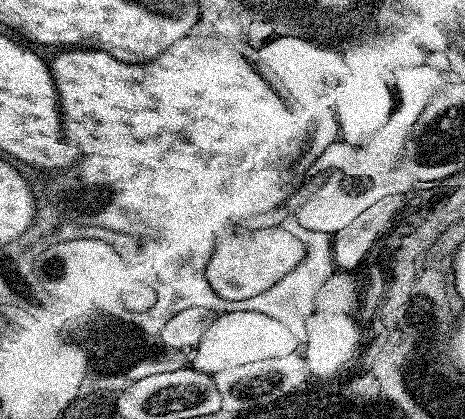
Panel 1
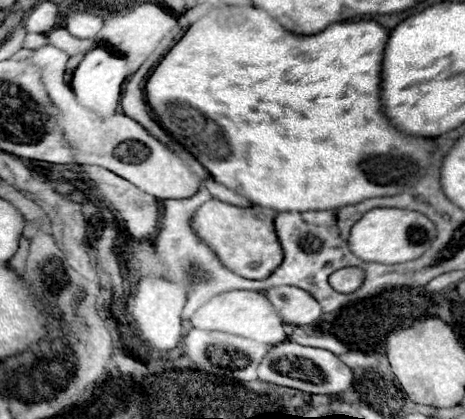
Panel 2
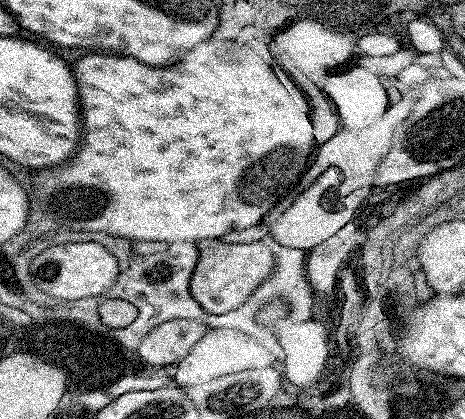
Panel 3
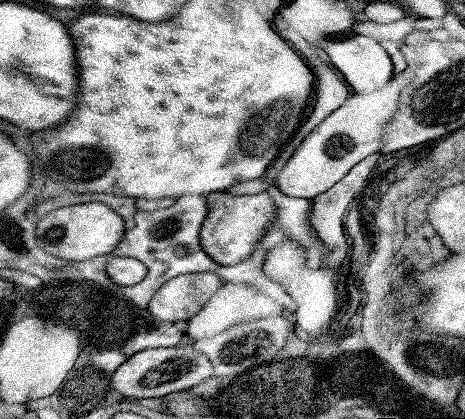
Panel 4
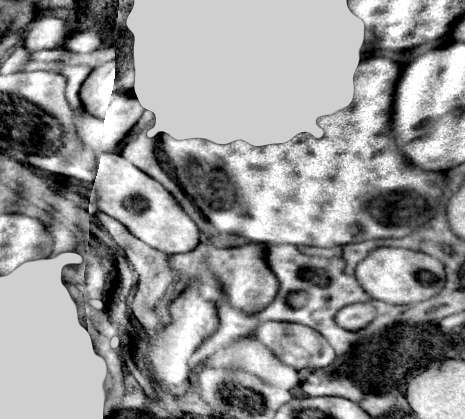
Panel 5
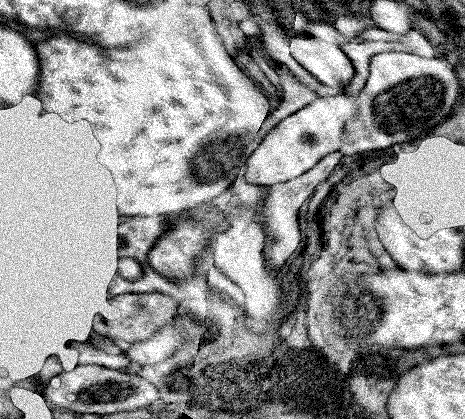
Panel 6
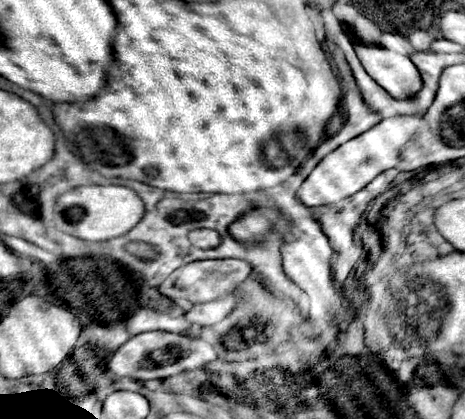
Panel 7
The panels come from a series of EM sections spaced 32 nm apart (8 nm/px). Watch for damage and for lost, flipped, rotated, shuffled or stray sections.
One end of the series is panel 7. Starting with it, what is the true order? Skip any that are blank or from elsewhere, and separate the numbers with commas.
7, 6, 5, 4, 3, 2, 1

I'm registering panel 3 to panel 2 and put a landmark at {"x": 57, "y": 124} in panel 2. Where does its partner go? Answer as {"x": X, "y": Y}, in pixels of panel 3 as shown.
{"x": 401, "y": 142}

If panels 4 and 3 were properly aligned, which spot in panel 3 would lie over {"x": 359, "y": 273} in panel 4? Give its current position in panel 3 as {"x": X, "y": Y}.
{"x": 348, "y": 327}

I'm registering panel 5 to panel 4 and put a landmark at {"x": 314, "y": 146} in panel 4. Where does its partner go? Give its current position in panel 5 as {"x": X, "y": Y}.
{"x": 158, "y": 203}

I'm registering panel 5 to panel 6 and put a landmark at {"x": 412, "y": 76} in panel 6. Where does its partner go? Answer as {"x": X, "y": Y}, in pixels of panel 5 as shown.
{"x": 24, "y": 95}

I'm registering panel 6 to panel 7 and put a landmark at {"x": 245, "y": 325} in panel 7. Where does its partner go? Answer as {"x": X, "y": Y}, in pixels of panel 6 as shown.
{"x": 185, "y": 363}

